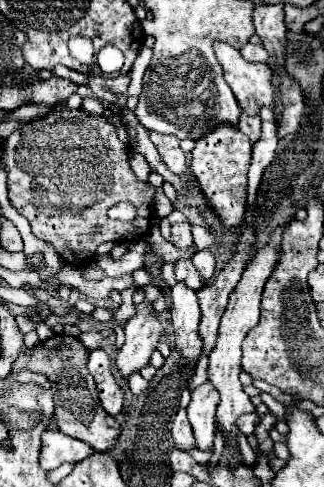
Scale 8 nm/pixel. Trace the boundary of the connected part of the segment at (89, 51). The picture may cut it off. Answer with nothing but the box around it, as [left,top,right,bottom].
[68,35,95,65]

